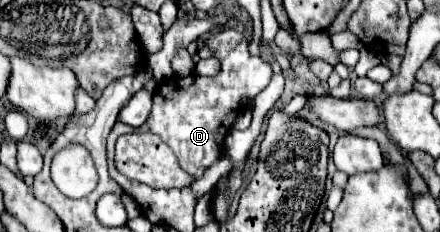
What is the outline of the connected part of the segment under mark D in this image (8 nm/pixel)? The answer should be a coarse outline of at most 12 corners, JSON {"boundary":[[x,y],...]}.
{"boundary":[[234,28],[206,40],[212,78],[172,76],[140,132],[166,140],[182,170],[218,160],[244,96],[272,68]]}

